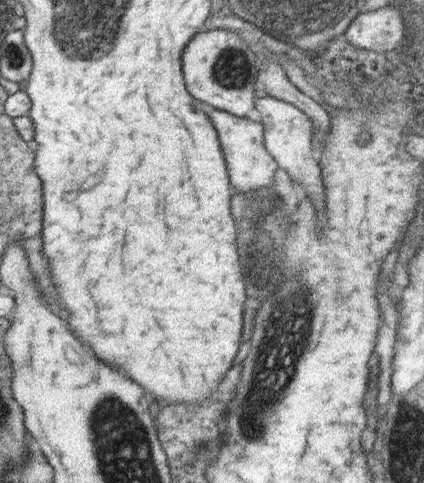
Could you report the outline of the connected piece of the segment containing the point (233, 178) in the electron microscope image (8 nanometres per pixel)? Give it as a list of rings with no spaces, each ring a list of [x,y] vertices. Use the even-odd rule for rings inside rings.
[[[212,106],[206,107],[206,113],[217,131],[231,186],[236,186],[242,192],[270,190],[279,167],[266,151],[263,140],[264,126],[261,122],[253,122],[248,117],[239,117]]]

